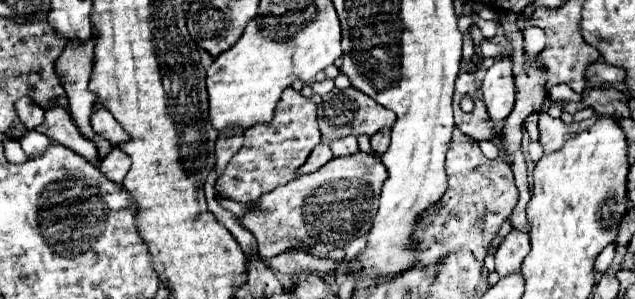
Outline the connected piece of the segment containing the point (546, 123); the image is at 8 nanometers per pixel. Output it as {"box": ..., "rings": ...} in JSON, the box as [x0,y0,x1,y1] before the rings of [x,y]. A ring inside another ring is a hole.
{"box":[539,114,599,152],"rings":[[[541,114],[539,116],[539,140],[541,144],[545,146],[545,152],[553,152],[553,150],[559,150],[563,140],[567,140],[569,136],[575,136],[577,132],[583,132],[587,130],[595,120],[599,118],[593,116],[591,120],[583,120],[583,122],[573,122],[573,124],[563,124],[563,120],[555,120],[551,118],[549,114]]]}

